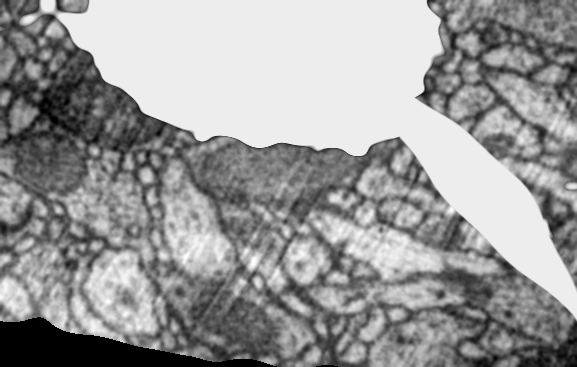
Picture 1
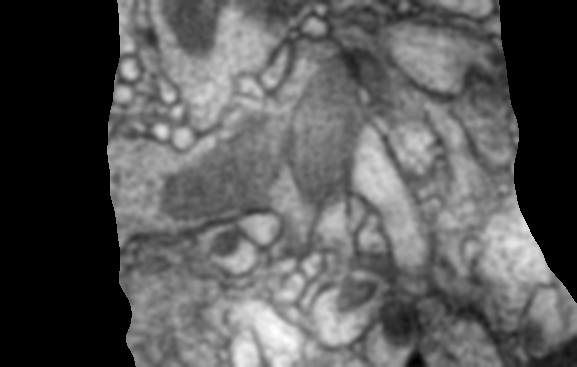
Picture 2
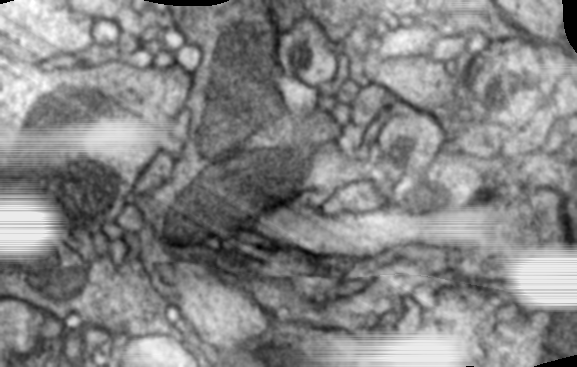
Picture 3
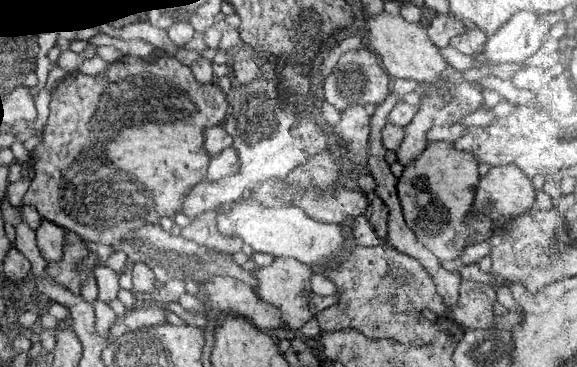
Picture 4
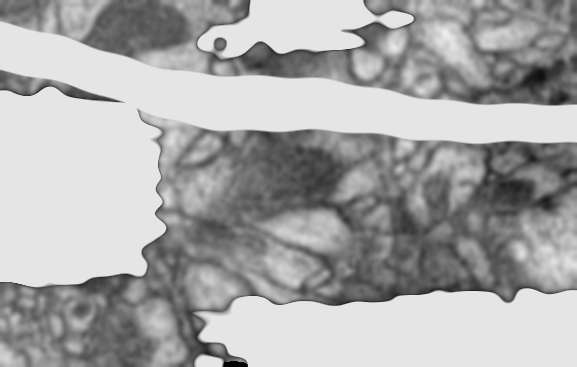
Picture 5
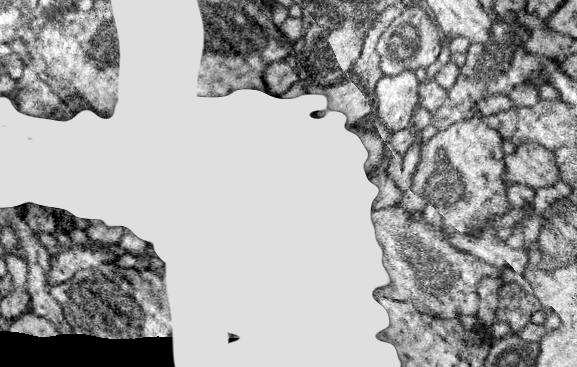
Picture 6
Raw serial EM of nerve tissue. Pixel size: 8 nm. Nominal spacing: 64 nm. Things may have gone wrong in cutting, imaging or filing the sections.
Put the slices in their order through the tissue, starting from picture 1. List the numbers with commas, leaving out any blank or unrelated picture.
1, 3, 2, 5, 4, 6

